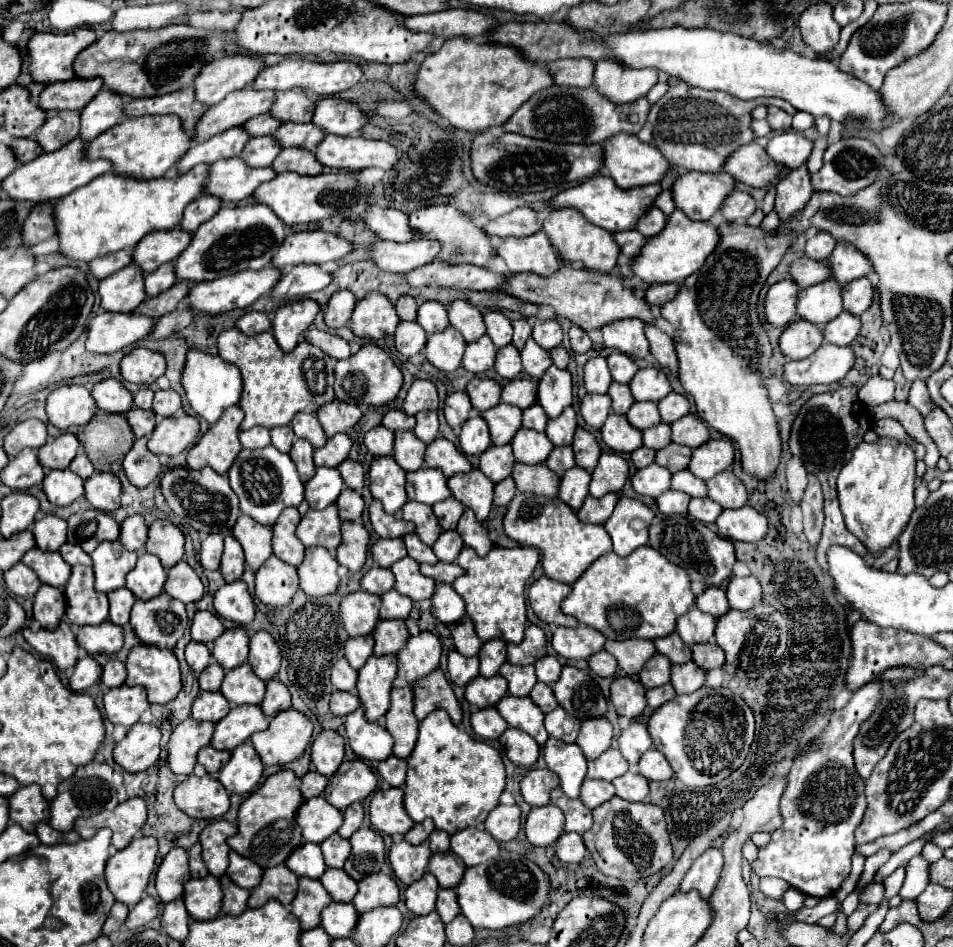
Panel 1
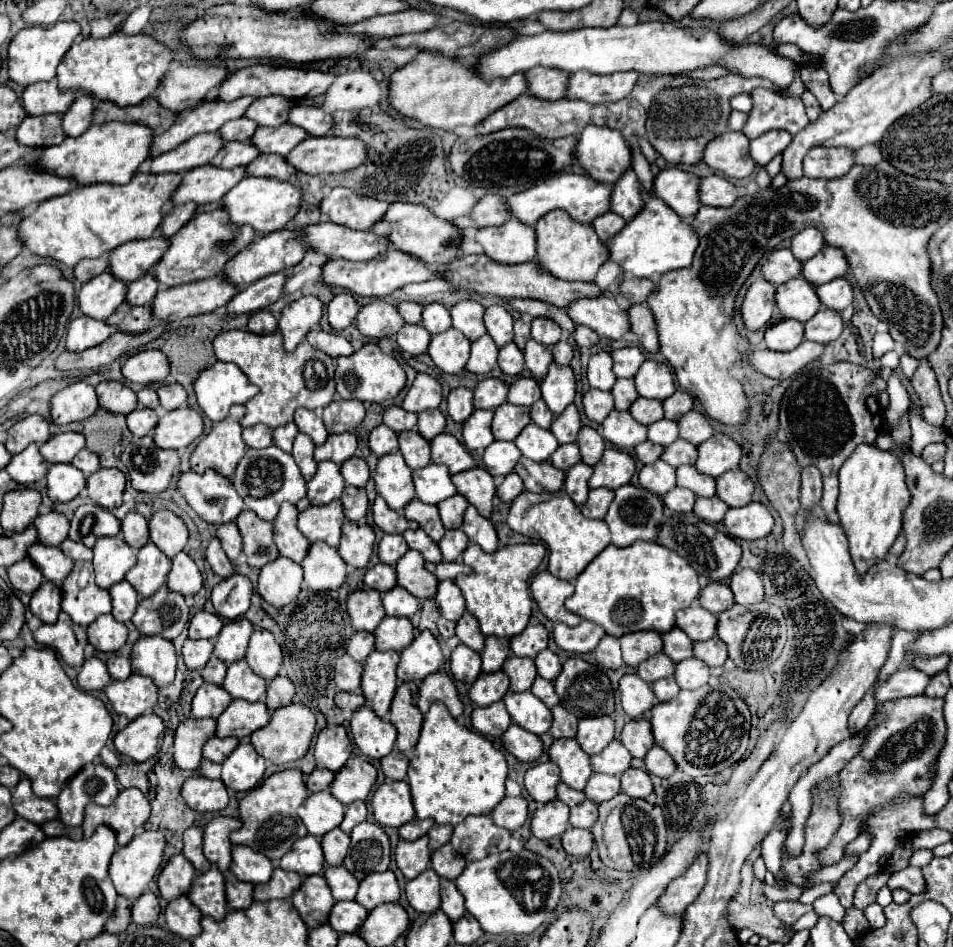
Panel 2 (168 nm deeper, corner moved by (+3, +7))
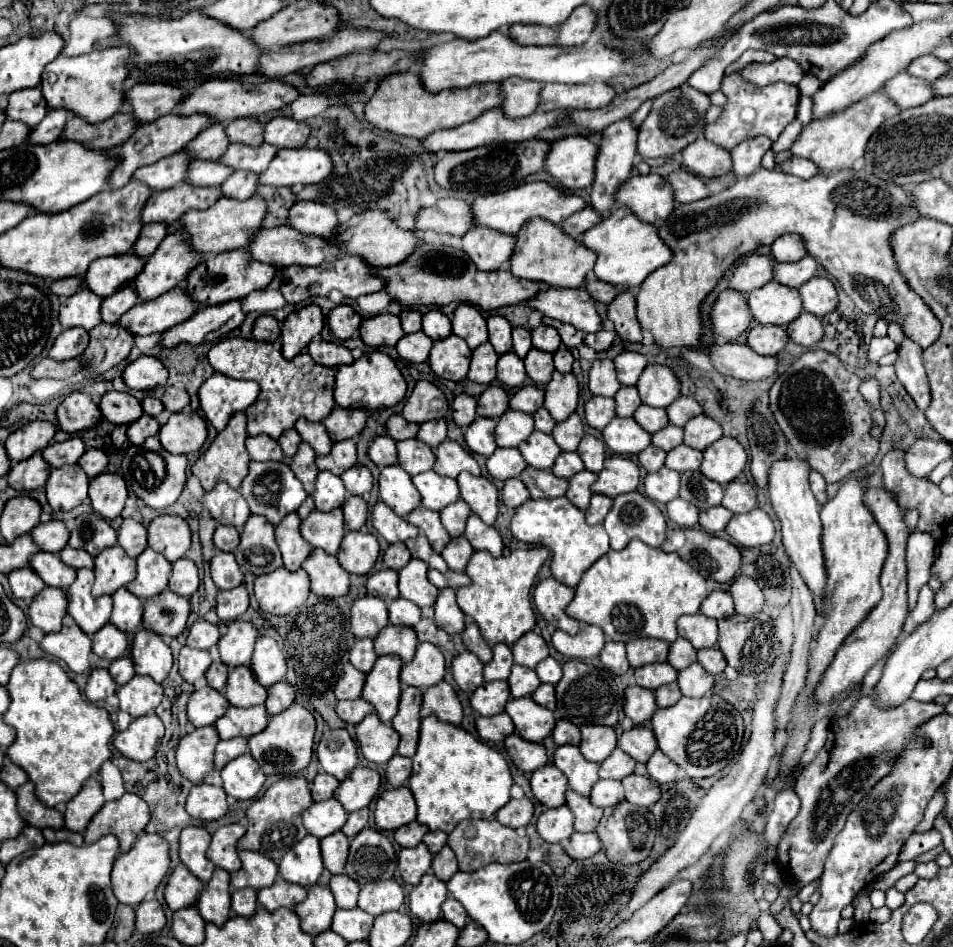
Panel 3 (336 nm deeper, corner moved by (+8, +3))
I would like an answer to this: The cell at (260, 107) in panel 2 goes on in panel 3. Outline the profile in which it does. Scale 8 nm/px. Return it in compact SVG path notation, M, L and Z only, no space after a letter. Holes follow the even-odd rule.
M234 119L226 123L224 131L228 135L230 143L244 143L244 145L260 145L262 143L262 123L258 119Z

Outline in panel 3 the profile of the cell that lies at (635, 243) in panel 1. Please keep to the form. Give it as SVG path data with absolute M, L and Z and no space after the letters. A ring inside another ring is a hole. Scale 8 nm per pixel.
M586 207L586 209L580 209L576 211L574 215L570 215L568 219L564 219L560 223L562 231L566 235L570 235L572 239L580 239L580 233L584 233L584 229L590 229L592 225L596 225L596 221L600 221L602 217L592 209L592 207Z

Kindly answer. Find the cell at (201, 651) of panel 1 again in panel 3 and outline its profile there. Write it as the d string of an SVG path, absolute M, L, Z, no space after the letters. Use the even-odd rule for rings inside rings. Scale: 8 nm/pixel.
M182 647L180 657L178 657L180 675L188 683L194 683L200 677L204 677L204 673L210 667L210 663L212 663L212 659L210 659L208 651L198 651L198 649L190 649L190 647Z

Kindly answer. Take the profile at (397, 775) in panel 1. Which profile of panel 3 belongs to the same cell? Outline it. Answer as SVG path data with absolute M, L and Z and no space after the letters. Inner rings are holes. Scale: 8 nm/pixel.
M394 755L388 765L386 765L386 779L392 787L402 787L408 783L412 775L412 759L402 757L402 755Z

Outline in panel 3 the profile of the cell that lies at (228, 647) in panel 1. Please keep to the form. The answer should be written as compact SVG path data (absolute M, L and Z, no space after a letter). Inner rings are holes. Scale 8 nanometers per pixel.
M232 621L218 643L222 663L226 663L228 667L248 665L252 659L256 637L258 631L250 621Z

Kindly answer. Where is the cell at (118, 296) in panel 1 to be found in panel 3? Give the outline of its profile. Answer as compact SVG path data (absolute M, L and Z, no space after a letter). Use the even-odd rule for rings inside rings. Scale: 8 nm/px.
M80 289L72 297L68 297L58 311L58 321L62 329L70 327L84 327L86 331L94 329L100 323L100 303L102 299L88 289Z

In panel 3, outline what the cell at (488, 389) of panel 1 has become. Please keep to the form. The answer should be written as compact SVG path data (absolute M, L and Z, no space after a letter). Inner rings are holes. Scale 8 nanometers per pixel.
M490 385L480 397L478 397L478 415L498 419L508 411L508 393L500 385Z

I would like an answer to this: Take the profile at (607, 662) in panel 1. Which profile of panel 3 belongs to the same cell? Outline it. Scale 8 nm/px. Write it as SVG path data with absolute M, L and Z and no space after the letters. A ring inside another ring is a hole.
M608 641L600 653L600 661L612 669L616 675L624 675L630 669L630 663L626 659L626 645L624 643L616 643L616 641Z

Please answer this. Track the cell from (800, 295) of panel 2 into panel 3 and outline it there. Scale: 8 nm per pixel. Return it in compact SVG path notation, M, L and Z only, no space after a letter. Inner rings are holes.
M768 281L766 285L750 291L748 305L754 319L762 325L788 325L802 311L796 289L788 289L776 281Z

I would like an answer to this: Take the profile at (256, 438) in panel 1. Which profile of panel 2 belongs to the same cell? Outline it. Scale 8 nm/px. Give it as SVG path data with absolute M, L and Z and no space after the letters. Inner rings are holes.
M257 423L253 427L243 429L243 441L247 443L247 447L255 447L255 449L269 447L273 443L273 429Z

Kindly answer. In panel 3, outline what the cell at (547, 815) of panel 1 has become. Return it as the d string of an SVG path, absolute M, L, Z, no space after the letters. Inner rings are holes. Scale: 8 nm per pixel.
M566 805L548 809L538 817L536 827L546 843L562 843L574 833L574 815Z

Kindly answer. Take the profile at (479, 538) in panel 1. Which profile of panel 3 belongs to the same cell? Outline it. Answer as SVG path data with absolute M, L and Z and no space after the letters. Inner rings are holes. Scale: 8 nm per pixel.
M476 515L468 517L464 537L470 541L470 545L476 551L484 549L484 551L490 551L494 557L500 557L504 553L504 543L502 543L500 533L494 527L482 523L480 517L476 517Z

